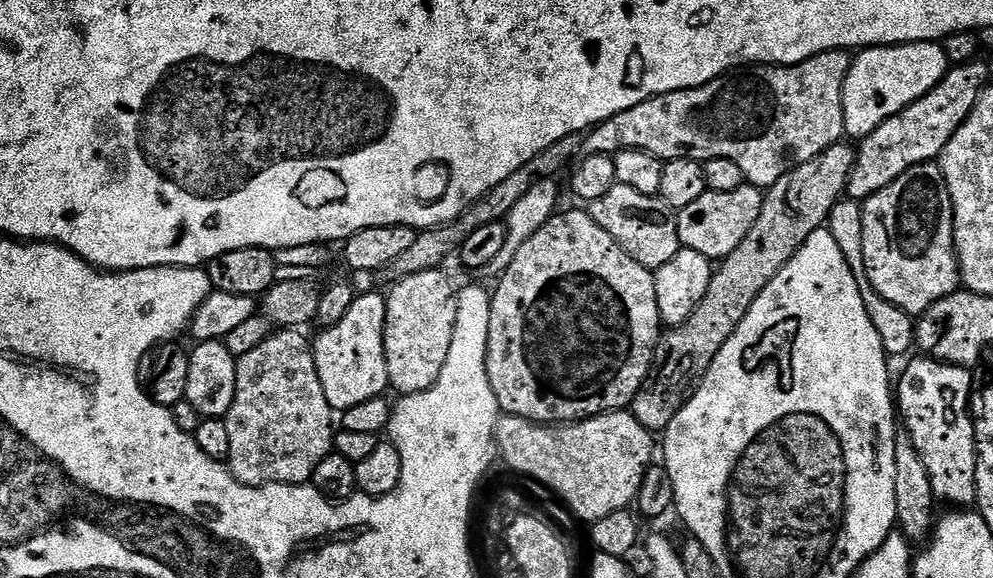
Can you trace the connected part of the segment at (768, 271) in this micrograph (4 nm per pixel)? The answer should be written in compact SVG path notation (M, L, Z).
M848 142L835 144L822 150L822 154L814 154L810 162L802 162L798 167L782 174L782 178L778 178L778 182L774 182L774 186L764 192L758 222L754 222L750 234L742 238L738 250L719 261L710 278L710 286L706 286L706 295L702 302L698 302L698 306L694 306L694 314L690 314L690 318L686 318L686 322L682 322L678 327L668 328L656 343L656 352L652 356L648 376L630 405L632 417L642 426L646 426L648 432L663 433L664 429L670 426L670 422L674 422L674 414L678 414L678 410L682 410L682 406L686 406L688 399L695 394L696 388L710 370L718 350L722 350L722 346L726 346L734 330L738 330L742 318L746 318L758 294L762 294L762 290L766 290L766 286L780 273L782 266L786 266L786 262L794 258L794 254L806 242L806 238L810 238L810 234L827 225L830 210L834 210L836 203L845 195L855 161L856 148L853 145L848 145Z

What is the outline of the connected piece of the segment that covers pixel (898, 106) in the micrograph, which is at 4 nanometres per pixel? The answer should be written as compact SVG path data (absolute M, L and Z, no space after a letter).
M936 42L865 47L853 59L844 79L842 114L845 133L855 138L869 136L875 128L882 126L882 122L926 95L943 78L945 71L944 49Z

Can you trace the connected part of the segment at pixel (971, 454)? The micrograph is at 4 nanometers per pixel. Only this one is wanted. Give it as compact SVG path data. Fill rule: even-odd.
M931 358L909 359L904 373L900 376L900 384L895 385L894 400L898 405L898 416L902 421L903 431L912 440L918 458L922 458L922 466L926 466L926 474L930 474L930 486L934 490L937 501L944 500L948 506L972 506L976 503L976 435L970 415L970 397L974 391L973 373L967 368L959 368L953 364L945 364L943 360Z

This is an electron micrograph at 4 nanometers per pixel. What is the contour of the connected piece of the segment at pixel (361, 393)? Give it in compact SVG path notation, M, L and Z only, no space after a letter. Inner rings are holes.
M376 292L357 295L356 301L346 310L346 318L334 326L323 329L312 344L318 378L326 390L326 402L337 413L344 413L358 402L375 396L384 396L389 387L384 353L384 327L386 326L386 299Z

